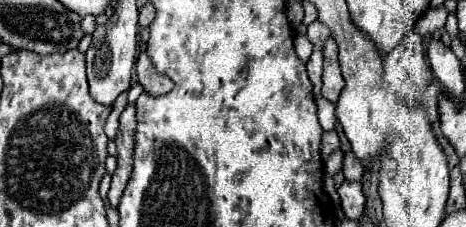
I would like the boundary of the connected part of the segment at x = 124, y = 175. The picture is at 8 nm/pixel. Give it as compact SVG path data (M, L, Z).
M129 104L119 118L119 130L115 136L117 144L117 170L111 180L109 188L109 206L117 208L123 196L123 188L131 178L131 156L133 156L133 142L135 142L135 106Z

